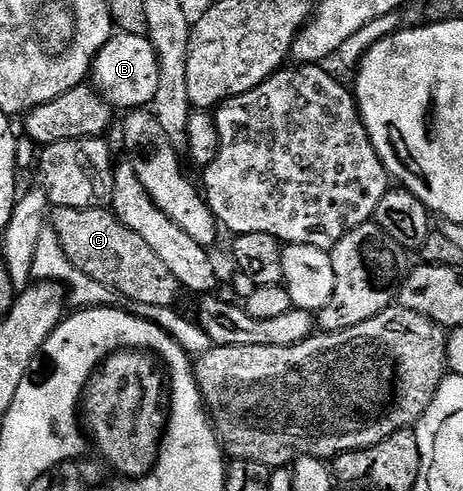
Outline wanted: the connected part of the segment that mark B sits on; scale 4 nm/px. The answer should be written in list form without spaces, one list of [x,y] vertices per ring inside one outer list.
[[[117,32],[93,59],[91,84],[114,109],[148,109],[159,86],[159,62],[148,36]]]

